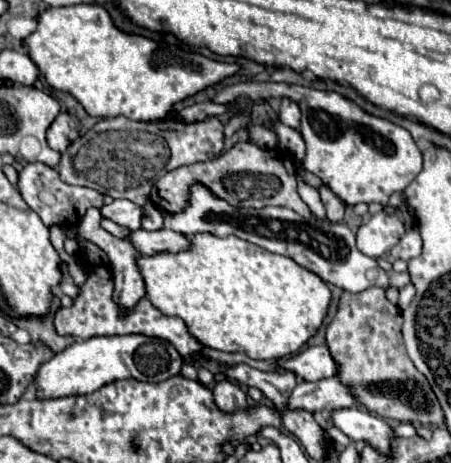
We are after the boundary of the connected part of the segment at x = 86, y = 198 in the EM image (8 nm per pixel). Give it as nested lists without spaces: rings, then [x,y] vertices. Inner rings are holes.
[[[27,163],[19,171],[17,187],[25,199],[25,203],[41,217],[41,221],[51,225],[65,225],[65,221],[79,221],[87,207],[101,207],[103,205],[103,193],[89,189],[89,187],[73,187],[59,179],[59,173],[53,167],[47,167],[45,163]]]

